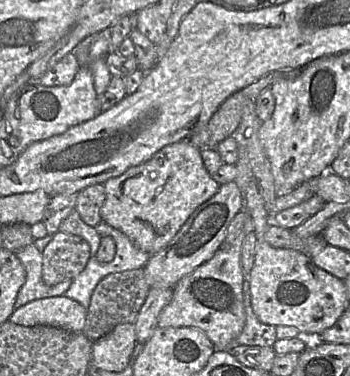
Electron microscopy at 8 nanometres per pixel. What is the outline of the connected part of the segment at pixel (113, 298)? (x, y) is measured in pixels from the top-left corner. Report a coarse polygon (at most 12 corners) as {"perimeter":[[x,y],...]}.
{"perimeter":[[143,268],[95,287],[83,334],[97,341],[134,324],[150,286]]}

